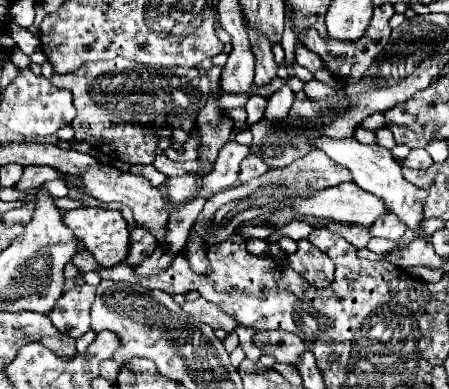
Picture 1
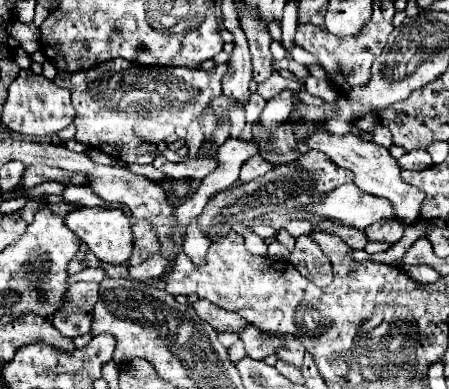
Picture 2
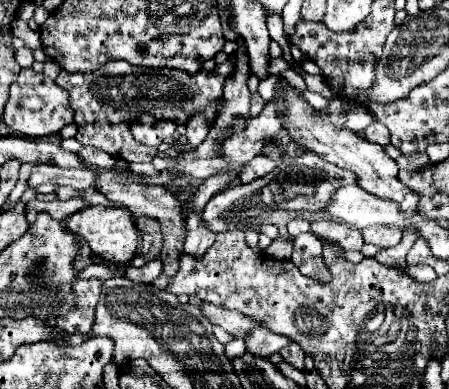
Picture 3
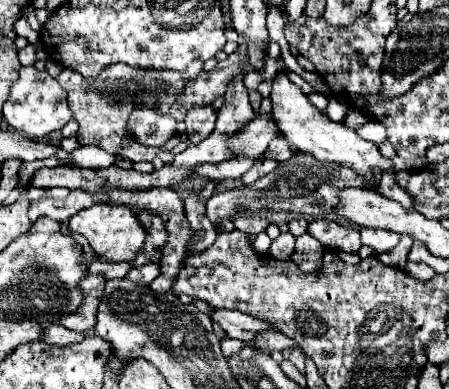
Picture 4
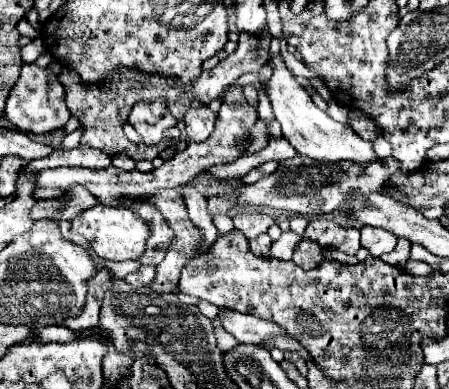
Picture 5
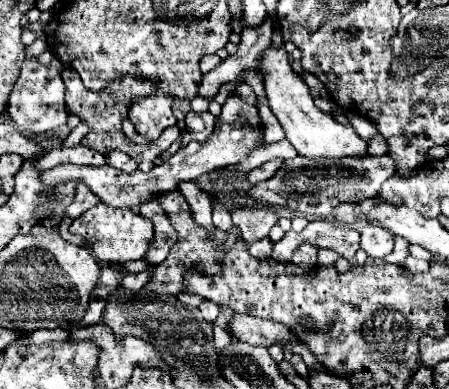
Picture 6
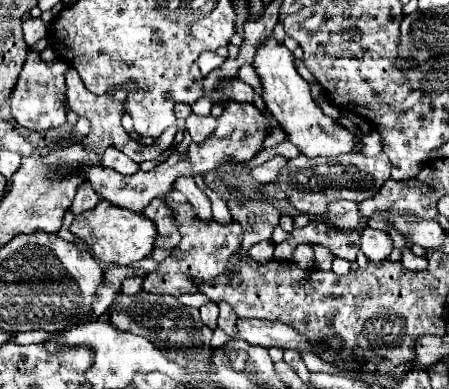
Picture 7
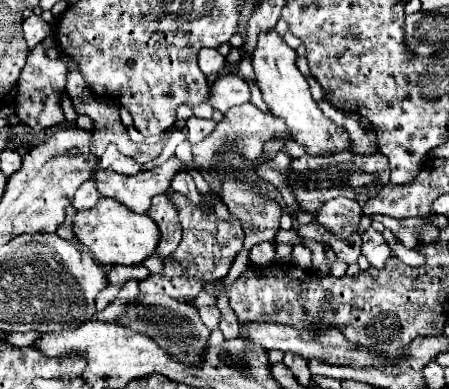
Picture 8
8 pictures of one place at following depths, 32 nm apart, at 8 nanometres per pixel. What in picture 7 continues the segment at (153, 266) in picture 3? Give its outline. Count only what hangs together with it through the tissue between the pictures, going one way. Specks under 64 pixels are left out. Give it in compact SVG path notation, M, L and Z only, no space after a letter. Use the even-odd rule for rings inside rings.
M134 276L134 278L126 278L126 280L122 282L122 294L126 294L126 296L134 296L136 292L140 292L144 278L146 278L146 276Z

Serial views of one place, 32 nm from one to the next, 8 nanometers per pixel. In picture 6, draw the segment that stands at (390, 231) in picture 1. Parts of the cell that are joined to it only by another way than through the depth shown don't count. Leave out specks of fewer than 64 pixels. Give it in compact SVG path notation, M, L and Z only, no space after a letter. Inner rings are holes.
M364 226L360 246L366 250L368 256L384 258L394 248L394 234L378 226Z

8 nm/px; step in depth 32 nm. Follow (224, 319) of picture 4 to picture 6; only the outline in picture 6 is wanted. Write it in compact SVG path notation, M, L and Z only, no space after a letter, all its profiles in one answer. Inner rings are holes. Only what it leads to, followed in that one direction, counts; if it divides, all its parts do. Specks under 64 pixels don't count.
M234 314L228 328L236 340L260 346L272 346L276 342L300 342L286 326L256 316Z

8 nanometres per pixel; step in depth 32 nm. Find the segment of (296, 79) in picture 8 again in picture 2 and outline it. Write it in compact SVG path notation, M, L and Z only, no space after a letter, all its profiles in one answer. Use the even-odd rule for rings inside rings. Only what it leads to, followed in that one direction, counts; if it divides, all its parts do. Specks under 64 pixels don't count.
M296 110L292 112L290 116L290 124L294 126L294 130L314 130L310 134L310 138L306 140L306 146L312 148L312 150L320 150L324 152L334 164L338 164L340 168L346 168L350 172L354 172L354 182L358 188L362 188L364 192L368 194L374 194L374 196L380 196L380 198L386 198L396 216L400 220L404 220L408 226L414 226L418 220L420 220L420 206L424 202L424 192L414 188L412 184L406 184L400 176L400 166L398 162L390 156L390 152L384 148L384 146L378 146L374 142L364 142L360 140L356 134L346 134L346 136L330 136L326 132L324 126L316 124L316 122L310 122L310 120L304 120Z

